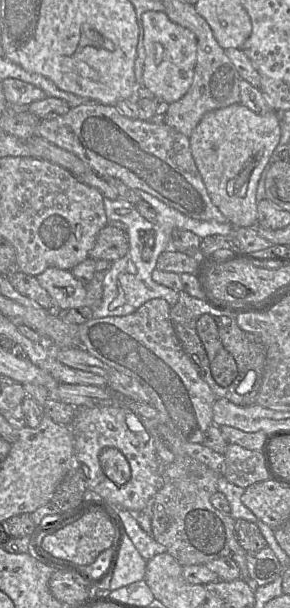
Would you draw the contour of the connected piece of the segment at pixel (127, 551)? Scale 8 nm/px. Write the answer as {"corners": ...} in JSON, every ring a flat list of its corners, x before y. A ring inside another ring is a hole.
{"corners":[[127,534,123,536,109,590,113,591,144,579,146,563]]}

